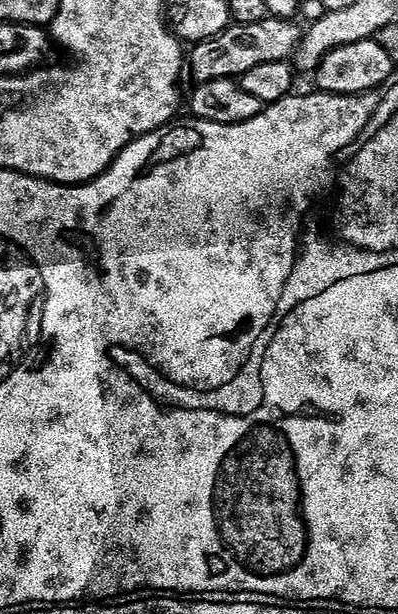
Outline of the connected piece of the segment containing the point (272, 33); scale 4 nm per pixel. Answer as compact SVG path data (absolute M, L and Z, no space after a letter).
M268 16L266 20L263 20L261 22L257 23L249 23L248 25L238 25L238 24L230 24L227 27L227 30L225 30L220 37L211 37L207 41L200 41L198 43L192 44L189 49L189 56L186 58L185 65L186 68L189 70L189 77L191 73L192 82L195 83L202 83L204 81L216 81L217 79L225 79L226 77L230 77L232 79L238 79L240 77L243 77L245 75L245 71L249 71L252 69L252 67L261 67L261 63L273 63L274 61L285 61L288 60L294 54L295 48L299 46L299 39L301 36L301 29L298 29L297 26L295 26L296 22L291 19L284 19L282 17L272 17Z

